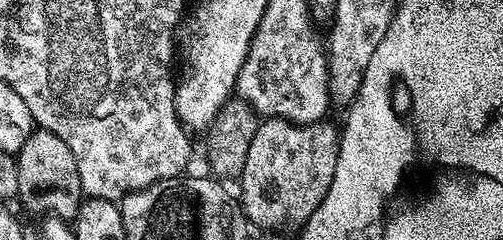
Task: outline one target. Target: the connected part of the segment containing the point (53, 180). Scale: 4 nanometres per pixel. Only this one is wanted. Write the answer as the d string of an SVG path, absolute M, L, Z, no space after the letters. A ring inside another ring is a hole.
M33 129L18 151L17 159L18 201L35 210L47 210L43 212L54 212L59 216L74 215L84 197L83 185L77 172L77 160L61 136L48 130Z

